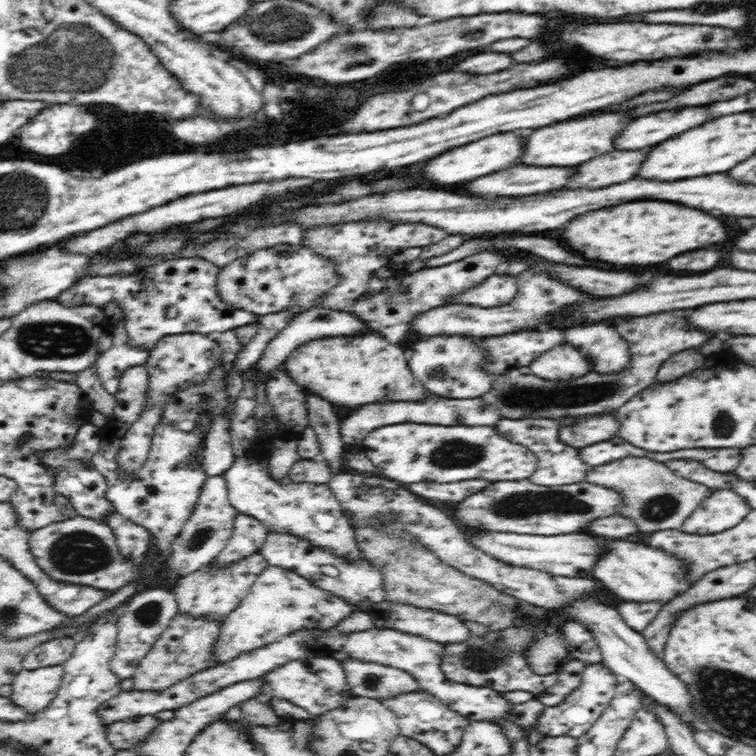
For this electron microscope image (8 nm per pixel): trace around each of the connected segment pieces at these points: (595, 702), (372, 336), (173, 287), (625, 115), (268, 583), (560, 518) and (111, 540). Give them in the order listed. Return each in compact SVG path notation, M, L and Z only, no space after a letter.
M604 663L588 665L582 674L580 686L561 705L545 707L542 710L542 716L538 718L539 732L544 732L545 737L565 735L574 739L581 738L611 704L617 684L616 675Z
M377 331L358 336L318 338L300 345L282 364L282 369L305 392L315 394L332 404L339 413L346 415L350 408L370 402L412 402L424 400L426 390L412 376L404 348L388 343Z
M190 257L190 258L176 258L176 259L168 259L164 262L160 262L158 264L154 264L154 266L144 266L144 270L146 272L142 272L140 274L140 270L138 272L134 272L134 274L120 274L120 276L82 276L80 277L71 287L68 287L66 290L63 290L56 298L60 304L67 306L68 308L72 308L72 306L84 306L84 304L91 304L92 306L104 307L108 302L118 302L120 308L122 308L122 312L124 313L124 329L126 329L126 333L128 334L128 344L132 348L145 348L150 351L154 346L156 346L156 342L160 340L160 338L168 337L171 335L180 335L183 333L198 333L200 335L208 335L213 332L226 332L232 329L238 329L239 327L244 327L247 325L255 324L258 320L257 314L252 314L247 310L238 310L237 308L232 308L228 304L226 304L219 296L218 289L216 288L216 277L220 272L221 267L214 265L212 262L208 260L199 258L199 257Z
M631 110L590 111L585 115L577 115L574 119L554 123L554 126L550 124L548 128L540 128L530 134L524 146L524 154L520 156L518 162L526 166L578 166L596 156L612 152L615 136L632 120L634 118L631 118Z
M268 565L260 572L246 598L221 622L218 638L211 652L214 658L212 665L222 665L234 658L238 659L242 652L268 646L272 642L278 642L282 636L304 628L332 628L354 610L360 611L359 606L332 593L328 594L293 570Z
M530 479L500 480L491 482L472 498L458 504L454 510L456 520L468 528L486 528L490 532L524 532L524 534L570 534L581 532L593 520L600 517L616 515L620 510L622 499L615 490L580 482L562 486L538 486Z
M78 514L70 520L32 531L28 544L39 567L56 582L115 591L130 581L145 580L164 570L161 558L152 562L127 560L120 554L114 533L106 521L84 518Z

